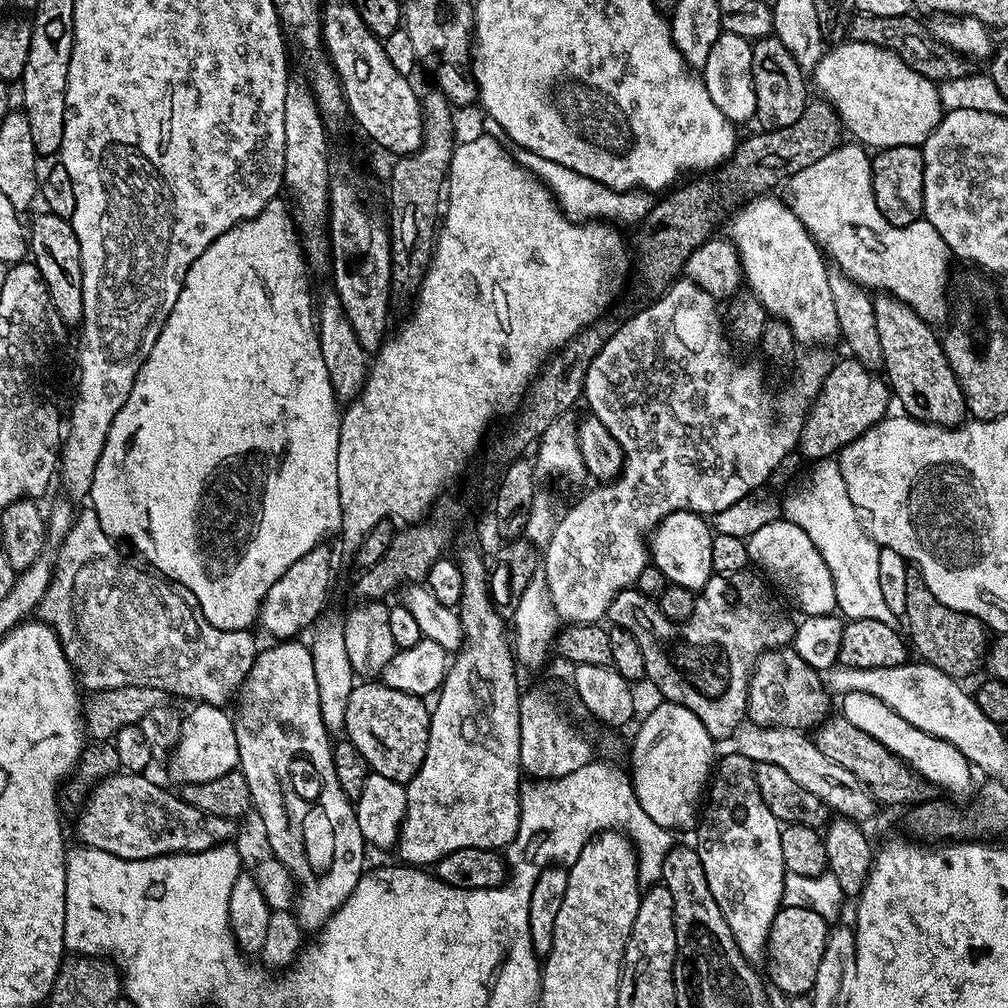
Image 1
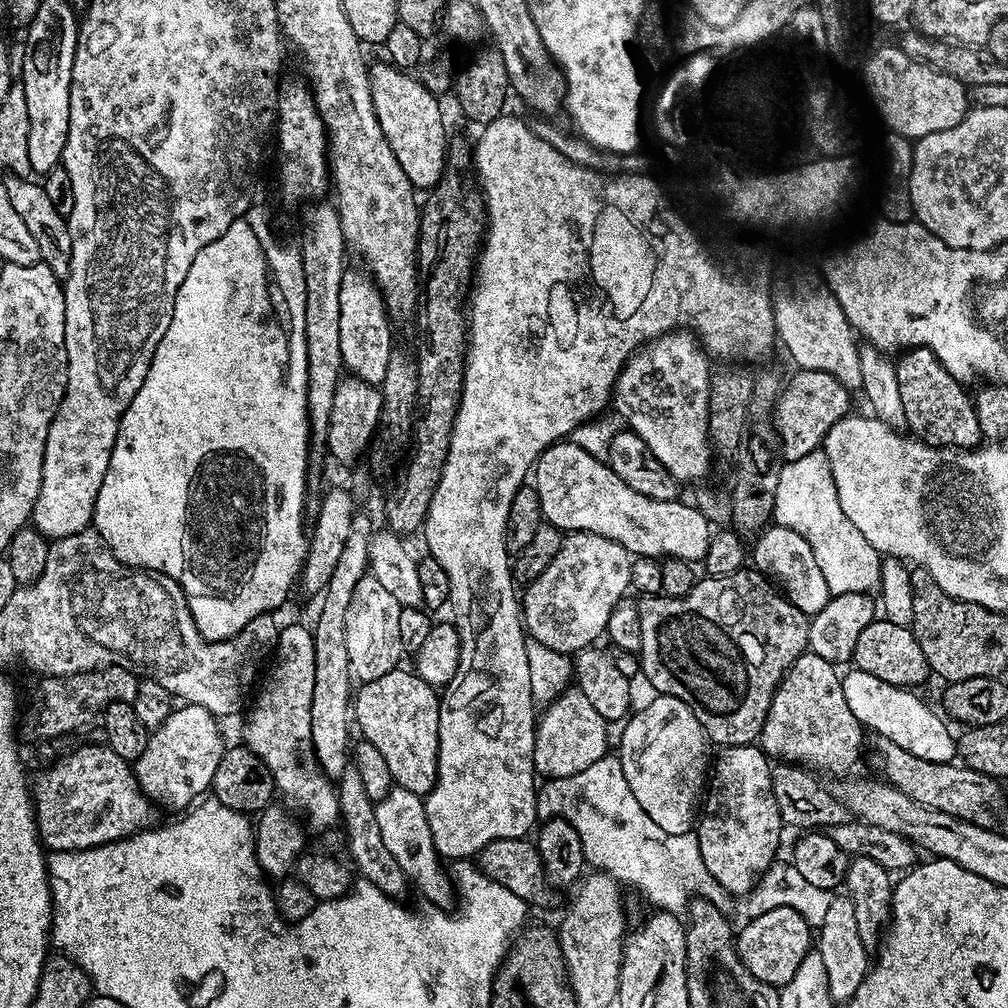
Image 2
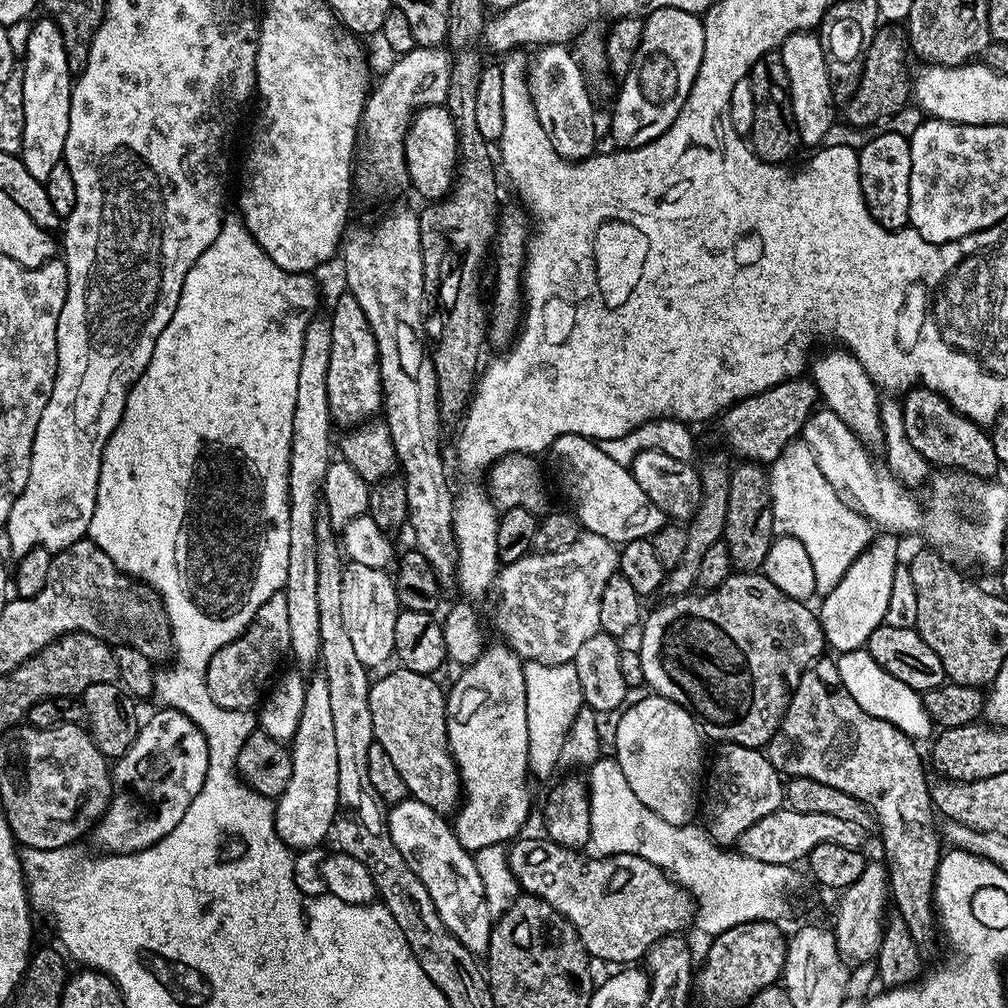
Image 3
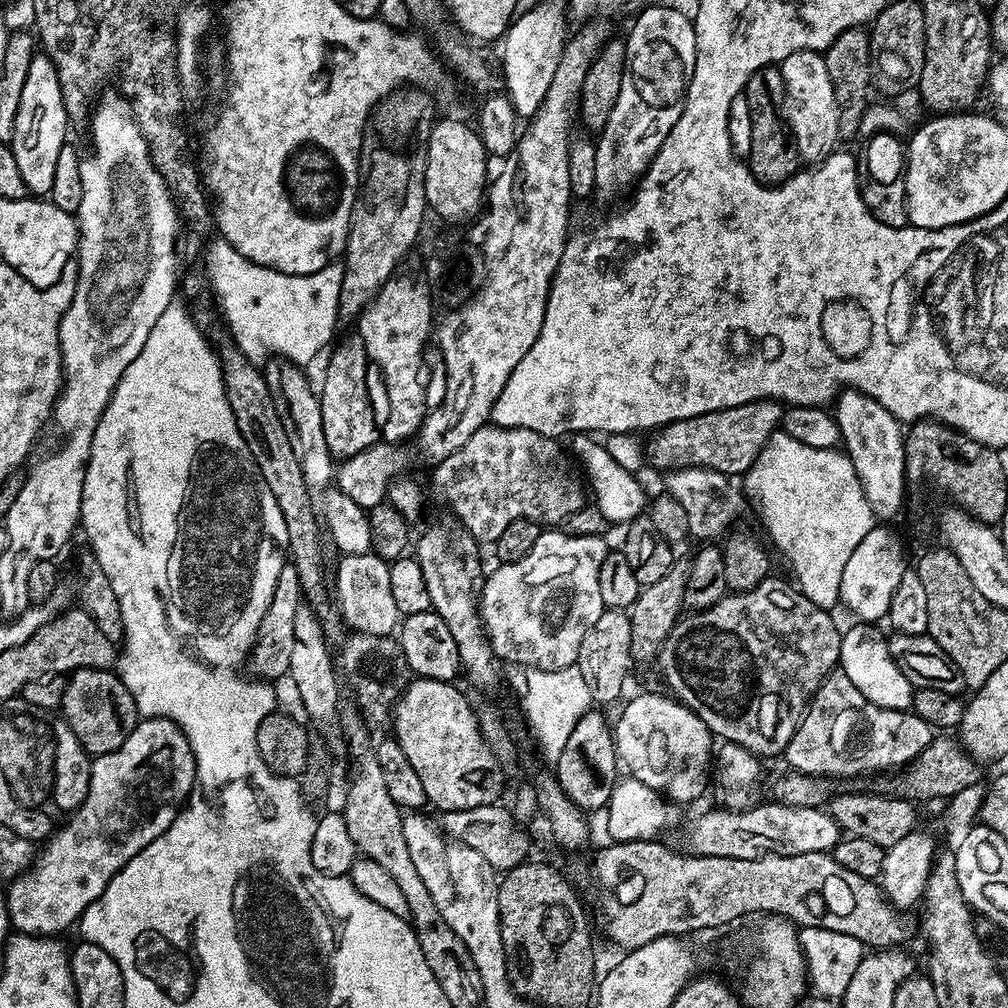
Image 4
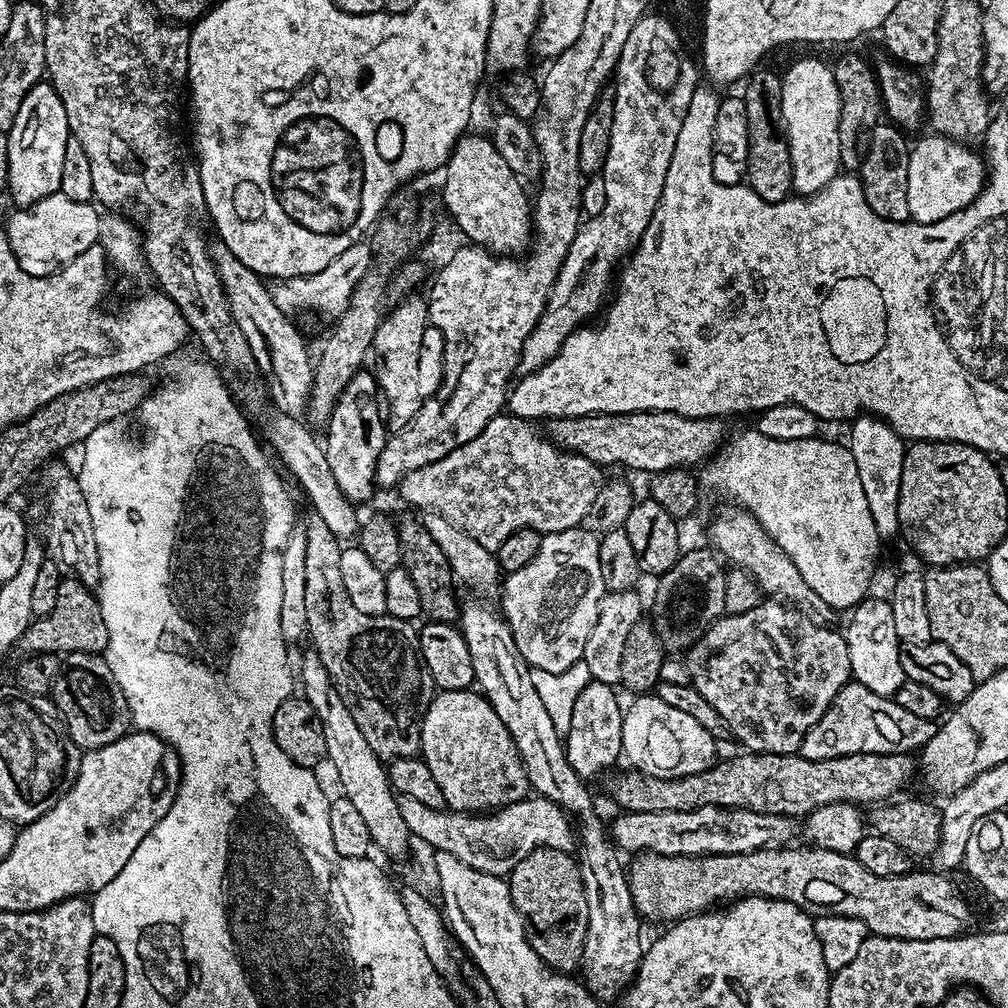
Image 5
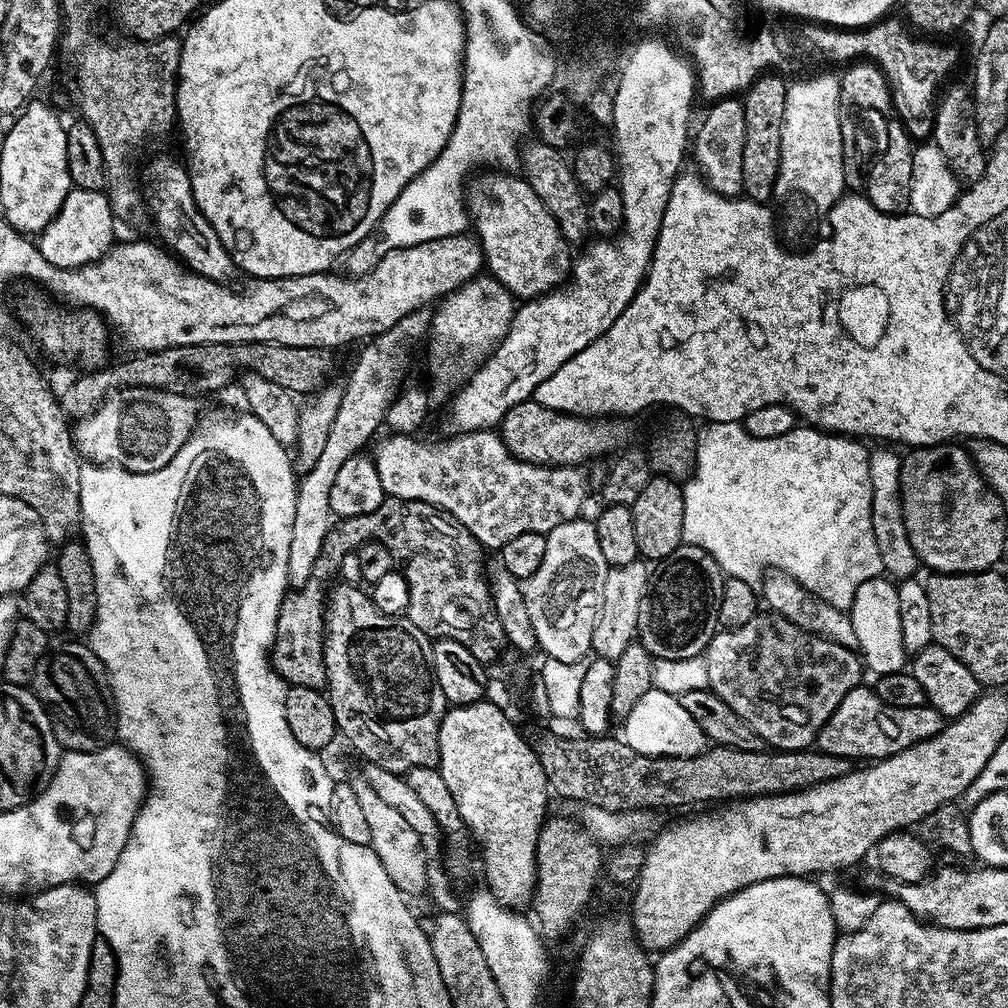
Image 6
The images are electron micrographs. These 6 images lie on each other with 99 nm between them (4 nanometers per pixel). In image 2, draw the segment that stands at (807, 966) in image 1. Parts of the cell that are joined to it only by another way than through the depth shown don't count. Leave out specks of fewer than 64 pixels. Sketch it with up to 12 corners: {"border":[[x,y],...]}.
{"border":[[790,906],[751,917],[735,937],[764,984],[794,978],[814,928]]}

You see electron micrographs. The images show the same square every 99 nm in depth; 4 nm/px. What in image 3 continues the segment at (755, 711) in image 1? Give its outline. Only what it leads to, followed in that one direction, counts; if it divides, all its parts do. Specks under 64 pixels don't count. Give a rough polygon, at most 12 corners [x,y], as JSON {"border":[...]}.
{"border":[[802,674],[766,755],[874,813],[890,896],[938,936],[942,836],[912,737]]}

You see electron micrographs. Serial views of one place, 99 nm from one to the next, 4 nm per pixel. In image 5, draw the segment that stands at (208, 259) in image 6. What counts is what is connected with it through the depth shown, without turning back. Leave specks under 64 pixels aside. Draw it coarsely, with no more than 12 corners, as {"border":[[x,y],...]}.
{"border":[[225,244],[210,251],[250,354],[303,417],[314,360],[269,287]]}

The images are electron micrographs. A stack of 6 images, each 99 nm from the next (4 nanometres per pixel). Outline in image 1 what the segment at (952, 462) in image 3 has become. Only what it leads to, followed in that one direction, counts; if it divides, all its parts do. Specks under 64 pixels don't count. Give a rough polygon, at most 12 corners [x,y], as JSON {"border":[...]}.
{"border":[[873,299],[882,376],[903,415],[954,428],[969,415],[929,321]]}

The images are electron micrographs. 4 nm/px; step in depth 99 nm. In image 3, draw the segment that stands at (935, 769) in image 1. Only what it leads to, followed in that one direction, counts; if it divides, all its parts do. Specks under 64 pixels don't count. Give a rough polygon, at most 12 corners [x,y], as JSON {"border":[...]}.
{"border":[[867,650],[835,657],[842,686],[866,714],[916,742],[934,725],[921,693]]}

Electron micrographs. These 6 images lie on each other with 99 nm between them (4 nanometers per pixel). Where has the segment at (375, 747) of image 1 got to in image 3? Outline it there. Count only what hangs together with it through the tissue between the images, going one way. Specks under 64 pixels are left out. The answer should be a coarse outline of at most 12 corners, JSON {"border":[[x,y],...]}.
{"border":[[401,667],[368,689],[373,741],[411,799],[461,803],[445,689]]}

